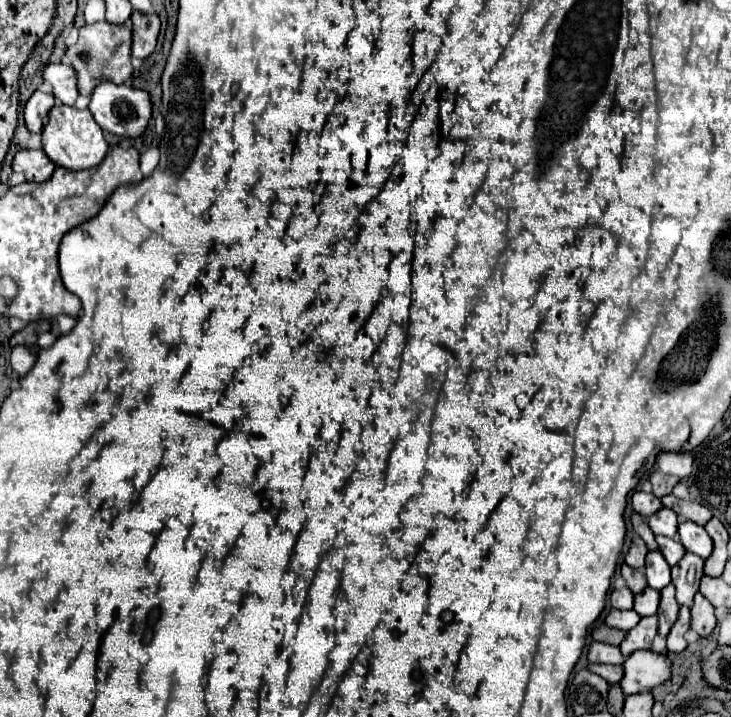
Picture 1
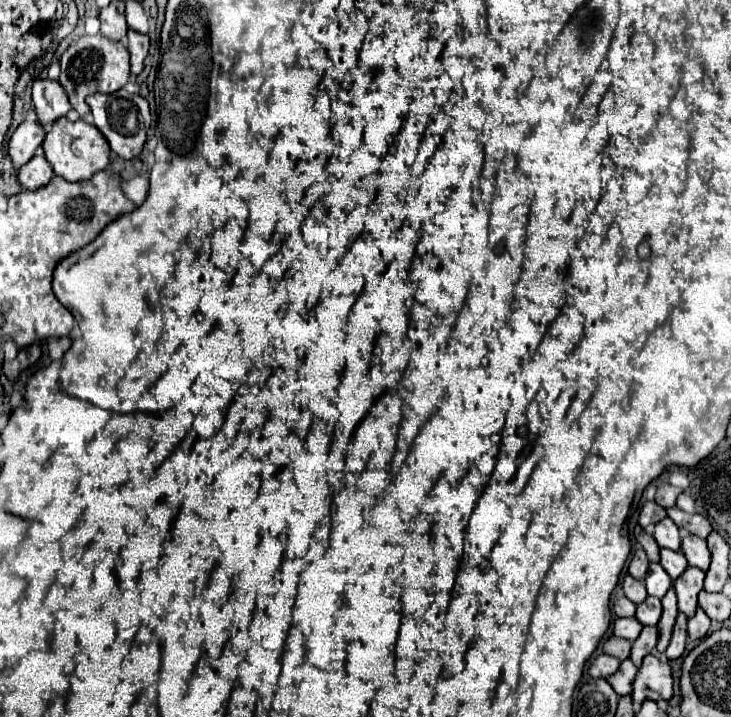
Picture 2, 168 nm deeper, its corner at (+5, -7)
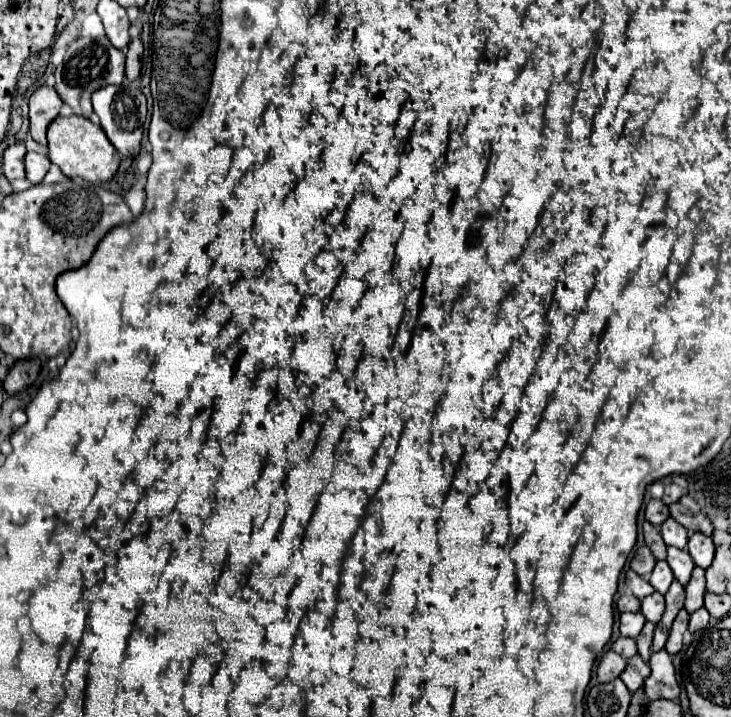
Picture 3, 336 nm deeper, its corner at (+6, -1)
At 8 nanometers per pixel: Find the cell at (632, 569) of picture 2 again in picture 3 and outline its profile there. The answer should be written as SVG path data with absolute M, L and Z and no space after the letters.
M643 545L643 547L639 547L639 549L635 551L635 557L631 559L631 569L633 569L635 573L639 573L641 577L647 577L647 575L653 571L655 563L657 563L657 559L653 557L651 549L649 549L647 545Z

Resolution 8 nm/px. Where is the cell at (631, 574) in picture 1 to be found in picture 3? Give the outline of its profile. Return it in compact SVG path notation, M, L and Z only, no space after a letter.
M627 571L625 575L625 581L627 581L627 587L633 591L633 595L637 595L637 599L643 599L647 595L651 595L655 589L649 585L647 579L643 579L641 575L637 575L635 571Z

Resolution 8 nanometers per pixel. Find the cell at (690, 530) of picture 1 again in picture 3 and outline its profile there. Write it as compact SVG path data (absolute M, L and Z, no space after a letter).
M693 533L693 535L689 537L687 551L689 551L689 555L693 557L695 565L701 567L701 569L707 569L707 567L711 565L713 553L715 553L711 537L707 537L707 535L703 535L703 533Z

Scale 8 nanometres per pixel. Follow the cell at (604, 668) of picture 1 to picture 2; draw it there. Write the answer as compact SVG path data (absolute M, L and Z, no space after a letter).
M626 659L626 661L620 663L620 669L614 675L608 675L606 677L606 681L612 685L612 689L618 695L628 695L630 693L630 683L632 683L636 671L638 669L634 667L634 663L630 663L630 659Z

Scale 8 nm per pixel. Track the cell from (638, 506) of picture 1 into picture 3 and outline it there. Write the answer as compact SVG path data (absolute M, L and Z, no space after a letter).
M651 499L645 509L645 519L653 525L661 525L665 519L669 519L669 507L659 499Z

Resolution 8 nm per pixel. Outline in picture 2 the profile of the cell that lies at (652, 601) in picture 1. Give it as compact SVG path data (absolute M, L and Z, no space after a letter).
M646 597L642 603L636 607L636 619L642 625L656 625L662 615L662 605L658 597Z

